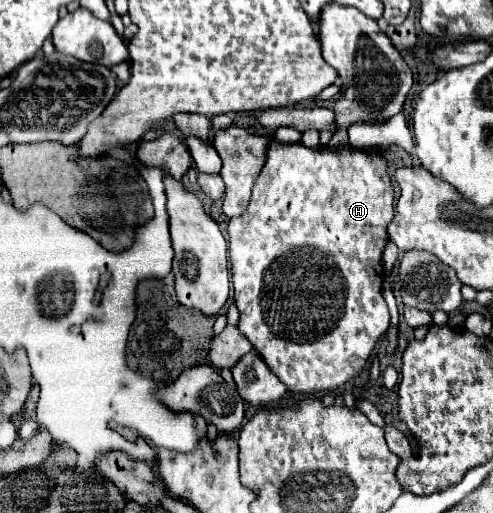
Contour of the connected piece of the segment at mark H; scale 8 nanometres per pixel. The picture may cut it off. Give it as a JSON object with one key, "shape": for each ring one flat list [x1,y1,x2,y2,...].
{"shape":[[270,140,266,152,266,164,252,188,252,200,246,212,228,222,228,258,232,264,232,284,234,284,234,300,240,310,238,328,250,340,254,350,258,350,270,370,288,386,292,392,318,394,332,388,342,386,350,378,358,376,366,366,376,342,390,326,390,312,382,298,382,252,388,244,386,226,394,218,394,190,392,178,388,174,388,160,380,152,348,148,348,150,312,150,304,144,282,144,278,140]]}

